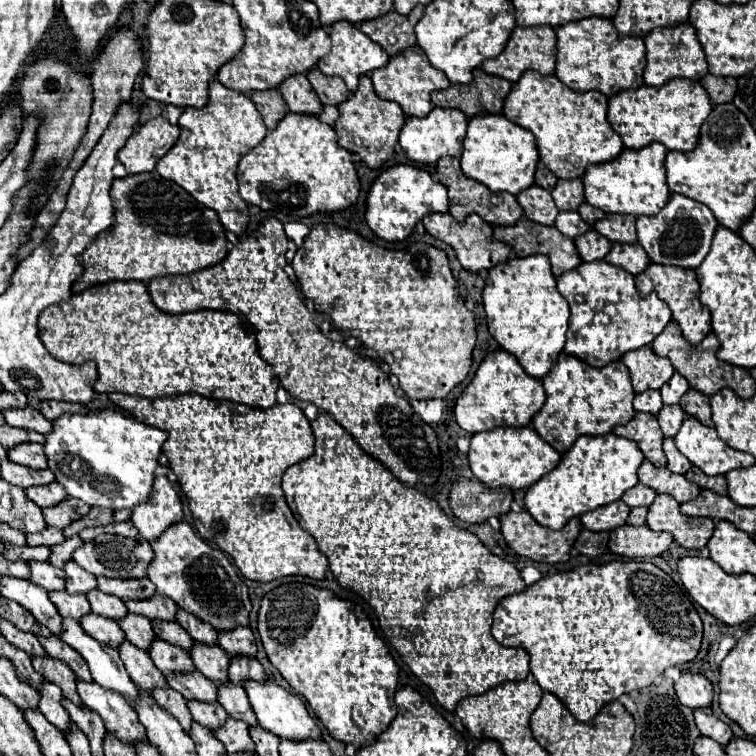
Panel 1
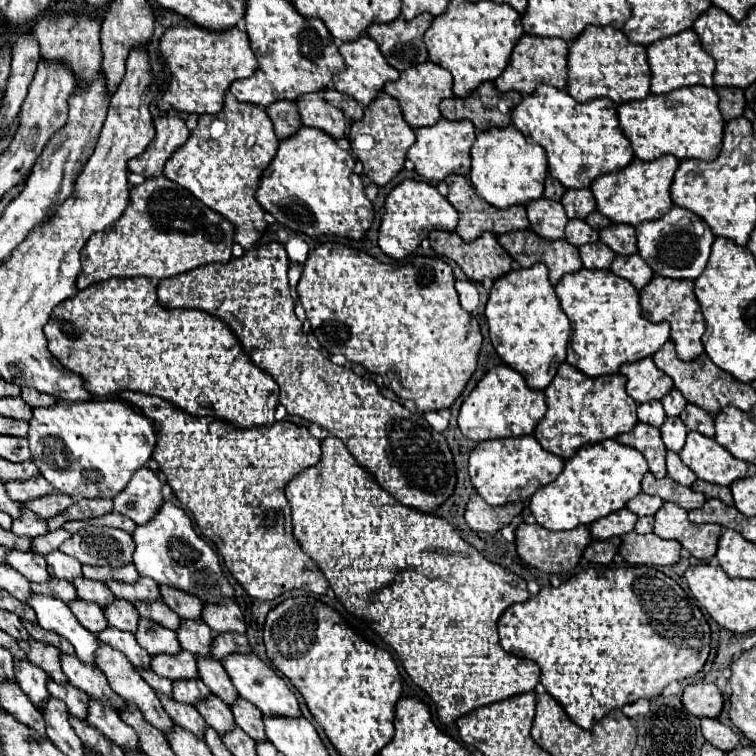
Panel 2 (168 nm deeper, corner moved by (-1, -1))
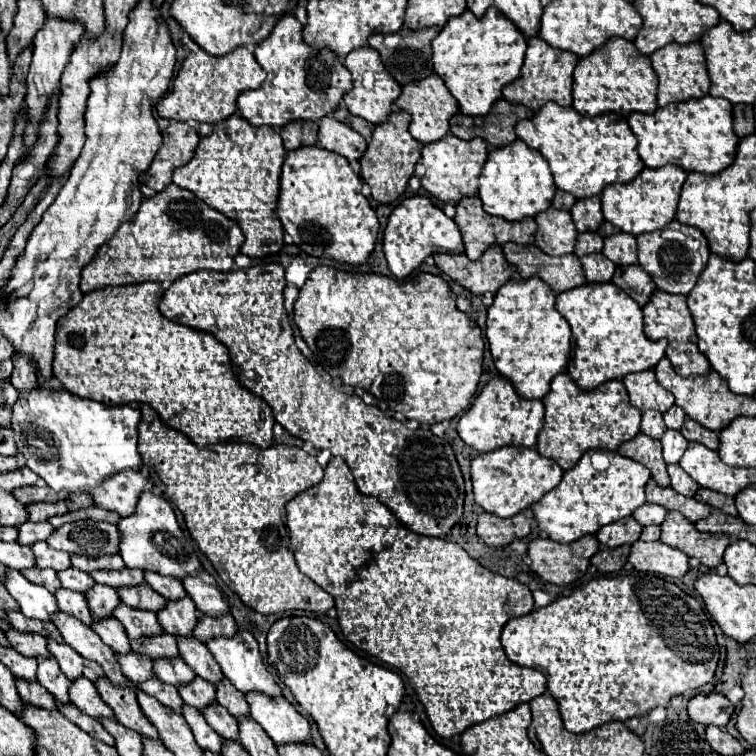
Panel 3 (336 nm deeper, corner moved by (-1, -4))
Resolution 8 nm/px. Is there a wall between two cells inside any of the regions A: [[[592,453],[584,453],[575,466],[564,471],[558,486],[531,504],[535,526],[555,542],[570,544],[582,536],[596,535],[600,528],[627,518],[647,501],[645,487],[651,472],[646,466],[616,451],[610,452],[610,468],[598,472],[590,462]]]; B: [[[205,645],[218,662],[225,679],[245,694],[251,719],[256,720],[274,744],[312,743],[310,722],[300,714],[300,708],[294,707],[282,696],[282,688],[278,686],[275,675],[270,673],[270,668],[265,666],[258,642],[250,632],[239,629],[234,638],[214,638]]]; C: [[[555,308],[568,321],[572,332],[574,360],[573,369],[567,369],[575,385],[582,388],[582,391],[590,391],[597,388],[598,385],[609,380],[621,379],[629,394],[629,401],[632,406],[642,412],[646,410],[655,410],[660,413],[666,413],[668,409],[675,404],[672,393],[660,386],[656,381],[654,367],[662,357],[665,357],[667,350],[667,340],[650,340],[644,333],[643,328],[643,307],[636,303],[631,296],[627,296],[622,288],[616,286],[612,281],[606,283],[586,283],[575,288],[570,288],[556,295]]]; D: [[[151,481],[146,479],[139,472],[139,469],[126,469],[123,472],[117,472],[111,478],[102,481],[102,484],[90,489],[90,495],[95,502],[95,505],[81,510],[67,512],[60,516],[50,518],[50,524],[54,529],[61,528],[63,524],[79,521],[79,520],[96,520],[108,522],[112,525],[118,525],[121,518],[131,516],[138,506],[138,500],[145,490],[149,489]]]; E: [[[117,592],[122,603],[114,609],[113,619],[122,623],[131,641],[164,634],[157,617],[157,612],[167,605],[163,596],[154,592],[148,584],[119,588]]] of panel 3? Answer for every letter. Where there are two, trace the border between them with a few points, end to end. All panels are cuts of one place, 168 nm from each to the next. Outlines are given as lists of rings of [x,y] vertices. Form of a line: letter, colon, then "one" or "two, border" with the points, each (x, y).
A: one
B: two, border (245, 695), (250, 691), (255, 691), (273, 697), (282, 697)
C: two, border (652, 369), (627, 373), (622, 379)
D: two, border (95, 505), (109, 510), (123, 516)
E: two, border (122, 603), (126, 603), (131, 607), (146, 609), (156, 614)

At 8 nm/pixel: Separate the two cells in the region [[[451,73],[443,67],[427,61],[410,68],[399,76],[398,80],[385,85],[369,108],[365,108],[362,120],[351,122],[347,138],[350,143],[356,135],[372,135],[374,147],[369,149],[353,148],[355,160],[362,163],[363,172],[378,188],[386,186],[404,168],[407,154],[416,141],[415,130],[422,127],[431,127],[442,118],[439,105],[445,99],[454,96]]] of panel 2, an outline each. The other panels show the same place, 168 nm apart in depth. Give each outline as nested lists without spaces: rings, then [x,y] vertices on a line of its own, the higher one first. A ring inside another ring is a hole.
[[[427,61],[401,73],[398,80],[386,84],[383,91],[390,97],[394,97],[394,100],[398,100],[404,120],[412,129],[416,130],[422,127],[431,127],[440,121],[442,115],[439,105],[441,105],[441,101],[455,97],[452,87],[451,73],[443,67]]]
[[[382,90],[377,100],[374,100],[369,108],[365,108],[362,120],[351,122],[347,135],[347,138],[350,139],[349,142],[352,143],[354,137],[360,135],[360,133],[372,135],[374,137],[374,147],[369,149],[353,148],[352,154],[355,156],[355,160],[362,163],[363,172],[372,180],[374,185],[377,185],[378,188],[386,186],[404,168],[408,151],[416,141],[415,129],[412,129],[404,120],[398,100],[394,100],[394,97],[390,97],[388,93]]]

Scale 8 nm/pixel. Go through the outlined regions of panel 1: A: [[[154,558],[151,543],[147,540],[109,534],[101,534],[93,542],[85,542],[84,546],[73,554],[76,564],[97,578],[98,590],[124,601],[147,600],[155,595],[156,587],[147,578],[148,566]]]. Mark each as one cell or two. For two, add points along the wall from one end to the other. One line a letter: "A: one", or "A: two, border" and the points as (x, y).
A: two, border (95, 576), (103, 575), (119, 579), (146, 578)

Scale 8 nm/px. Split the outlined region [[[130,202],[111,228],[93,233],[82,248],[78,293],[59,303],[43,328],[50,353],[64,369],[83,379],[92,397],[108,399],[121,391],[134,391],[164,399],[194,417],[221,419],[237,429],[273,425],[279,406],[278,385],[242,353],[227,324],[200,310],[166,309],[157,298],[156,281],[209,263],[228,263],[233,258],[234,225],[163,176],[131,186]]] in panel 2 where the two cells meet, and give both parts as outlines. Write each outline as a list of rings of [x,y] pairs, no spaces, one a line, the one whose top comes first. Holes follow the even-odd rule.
[[[167,177],[146,178],[141,185],[131,186],[130,202],[122,217],[119,217],[120,219],[117,219],[111,228],[93,233],[93,236],[88,238],[86,246],[82,248],[81,272],[77,279],[78,290],[113,278],[142,277],[159,281],[187,273],[191,269],[209,263],[225,264],[233,258],[234,225],[226,217],[204,205],[188,189],[170,181]]]
[[[113,278],[101,283],[89,285],[86,289],[78,290],[76,296],[66,299],[59,303],[52,311],[50,319],[43,328],[48,340],[48,349],[52,356],[61,363],[64,369],[69,369],[75,376],[83,379],[85,389],[92,397],[99,399],[108,399],[116,396],[121,391],[134,391],[146,395],[152,395],[164,399],[175,405],[177,409],[186,411],[194,417],[214,417],[221,421],[228,422],[237,429],[249,429],[254,426],[270,426],[275,423],[275,412],[279,406],[278,394],[279,388],[270,375],[264,373],[262,369],[256,367],[250,357],[244,355],[239,345],[238,339],[231,329],[223,321],[210,316],[210,314],[194,309],[166,309],[162,307],[157,298],[156,281],[148,278]]]

